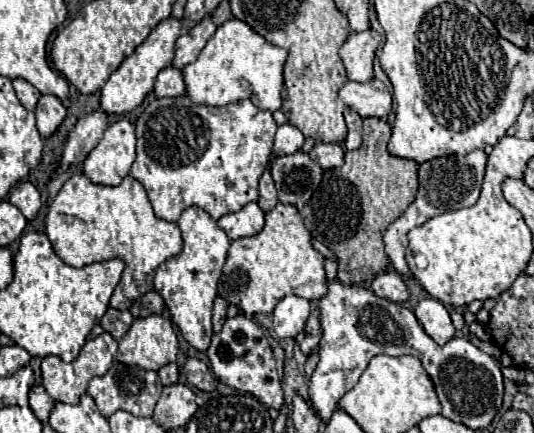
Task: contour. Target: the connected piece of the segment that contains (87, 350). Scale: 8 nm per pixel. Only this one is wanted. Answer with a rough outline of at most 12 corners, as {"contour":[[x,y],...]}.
{"contour":[[110,333],[86,341],[78,359],[42,359],[42,385],[54,401],[74,405],[90,379],[114,363]]}

